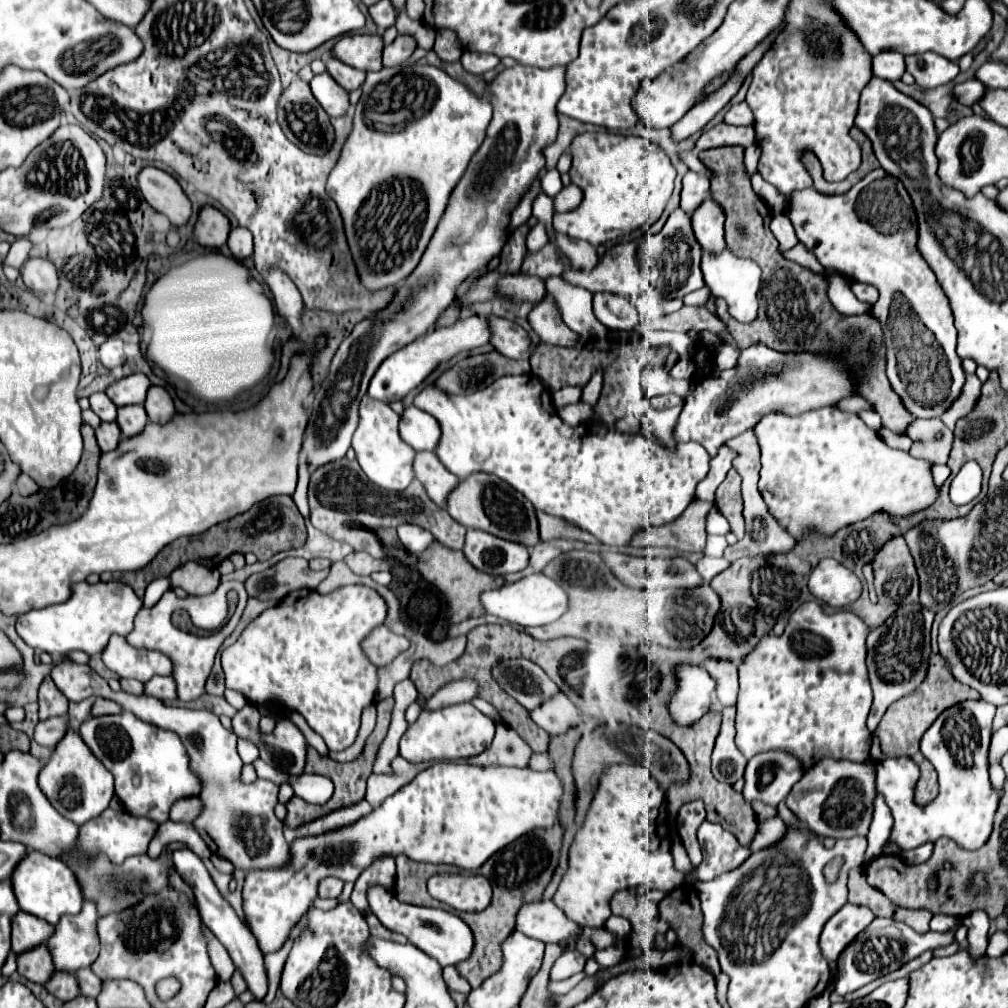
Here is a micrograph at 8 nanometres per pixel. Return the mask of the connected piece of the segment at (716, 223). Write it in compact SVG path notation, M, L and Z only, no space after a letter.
M710 197L692 213L692 227L702 249L718 253L726 247L724 243L724 209Z

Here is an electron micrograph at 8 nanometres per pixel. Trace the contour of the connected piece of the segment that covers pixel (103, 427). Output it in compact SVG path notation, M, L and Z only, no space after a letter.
M100 423L96 429L96 439L98 439L98 445L102 451L116 449L120 437L122 437L122 433L116 423Z

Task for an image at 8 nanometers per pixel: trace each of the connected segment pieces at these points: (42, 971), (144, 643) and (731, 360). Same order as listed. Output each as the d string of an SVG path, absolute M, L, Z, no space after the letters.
M36 945L36 947L16 955L16 961L18 961L18 973L22 977L26 977L28 981L34 981L40 985L44 985L54 971L52 957L50 957L46 945Z
M224 581L224 583L220 583L220 585L228 585L228 587L226 587L228 591L234 589L234 591L238 593L238 607L236 607L234 615L230 615L228 621L220 627L218 633L214 631L214 633L204 635L204 637L194 637L194 635L190 635L190 633L184 633L184 631L176 629L176 627L170 623L170 615L174 613L174 609L178 609L178 607L194 607L194 603L198 603L198 597L188 595L186 599L178 599L178 597L174 595L174 591L168 591L168 593L162 595L162 599L160 599L154 607L150 607L150 609L142 607L142 609L138 611L138 615L136 615L136 619L134 619L134 629L132 629L132 631L128 633L128 637L126 637L128 643L134 645L134 647L138 647L138 649L154 649L154 651L160 651L160 653L164 653L166 657L170 657L170 661L172 661L172 679L174 679L176 685L178 685L178 699L180 699L180 701L192 701L192 699L198 699L198 697L204 693L204 681L206 681L206 677L208 677L210 671L212 671L214 655L216 655L218 647L222 645L222 641L234 631L234 627L236 627L236 623L238 623L238 619L240 619L244 607L246 607L248 595L246 595L246 589L244 589L244 585L242 585L240 581Z
M720 345L714 361L716 361L718 369L734 369L738 363L738 357L740 357L740 349L736 349L732 345Z

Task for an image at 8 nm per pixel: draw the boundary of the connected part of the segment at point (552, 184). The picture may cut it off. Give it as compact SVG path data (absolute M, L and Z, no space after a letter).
M558 169L548 171L548 173L542 177L540 185L542 185L542 191L544 191L546 195L554 197L554 195L562 189L562 181L560 181L560 173L558 173Z

